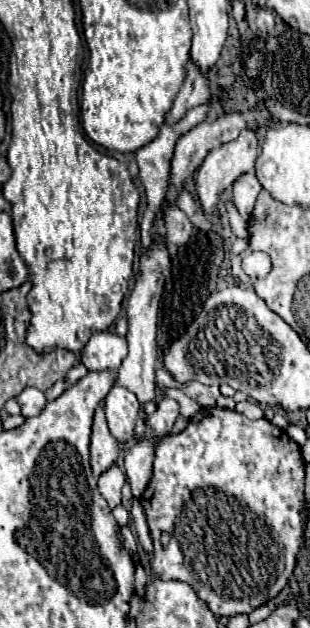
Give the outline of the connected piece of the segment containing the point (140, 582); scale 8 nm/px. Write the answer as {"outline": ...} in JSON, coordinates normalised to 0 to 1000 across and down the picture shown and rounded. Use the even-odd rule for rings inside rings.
{"outline":[[[442,896],[442,903],[435,903],[435,944],[448,947],[448,951],[468,947],[471,927],[474,914],[465,904]]]}

